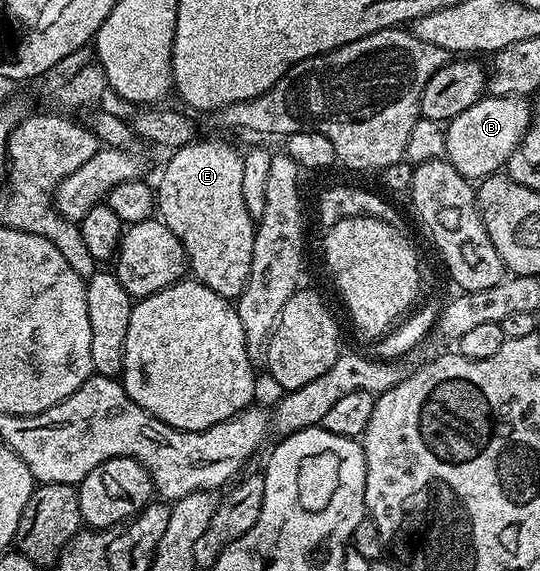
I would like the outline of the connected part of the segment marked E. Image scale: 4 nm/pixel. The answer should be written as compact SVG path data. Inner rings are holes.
M200 138L198 141L188 143L185 147L178 147L172 152L173 155L165 163L165 168L161 171L161 180L155 183L155 211L161 222L167 225L167 229L171 229L171 233L175 233L175 237L179 237L179 241L185 250L185 258L187 260L188 270L191 272L192 278L196 282L207 285L207 289L211 289L215 293L219 293L219 297L235 301L243 293L243 289L247 285L247 277L251 271L251 249L255 249L255 233L257 228L255 221L251 217L251 213L247 213L247 205L243 202L243 155L239 150L228 147L225 143L220 143L217 139Z

